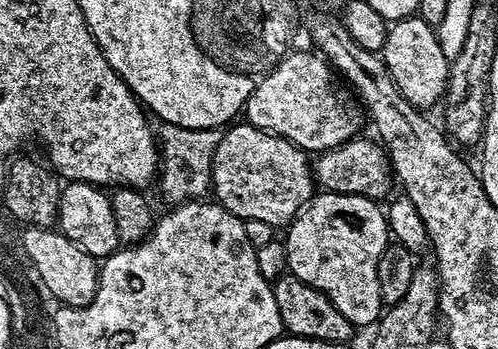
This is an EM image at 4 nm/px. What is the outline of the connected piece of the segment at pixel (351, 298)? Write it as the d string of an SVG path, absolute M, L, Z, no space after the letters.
M314 193L284 231L288 273L311 284L354 328L372 327L383 313L379 292L379 256L391 242L387 214L372 198L354 194Z

